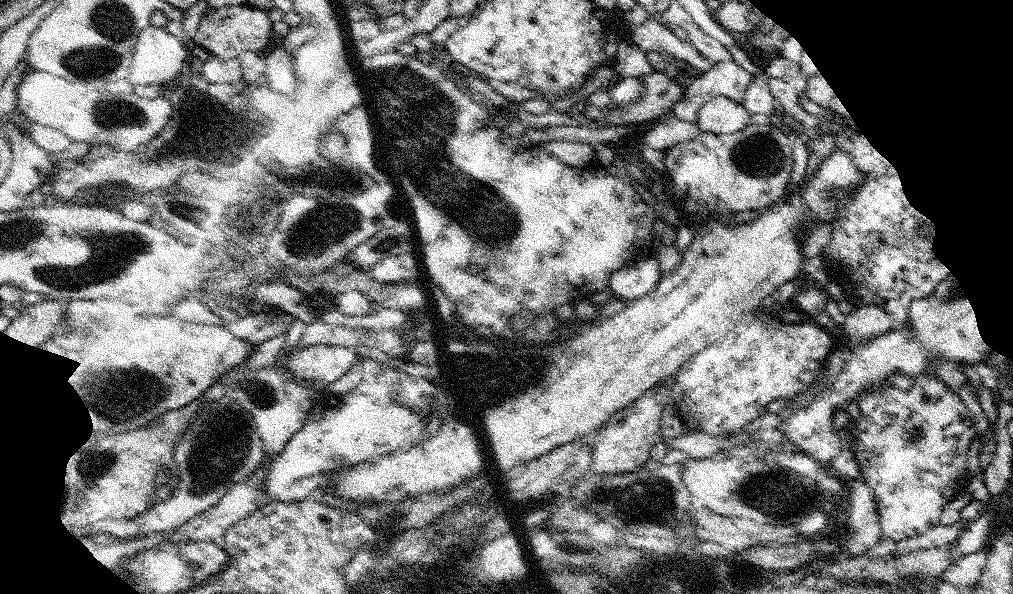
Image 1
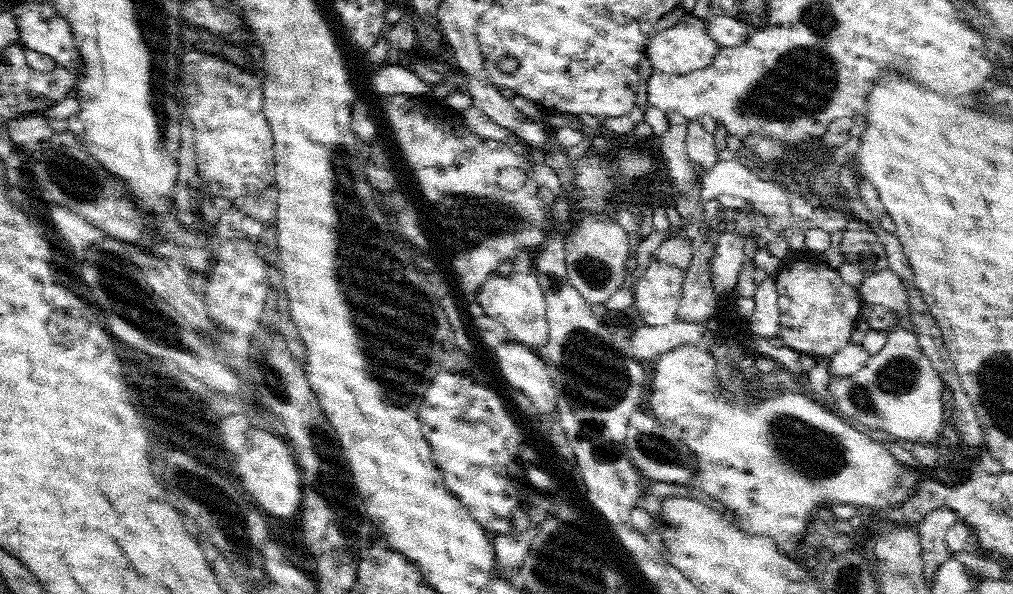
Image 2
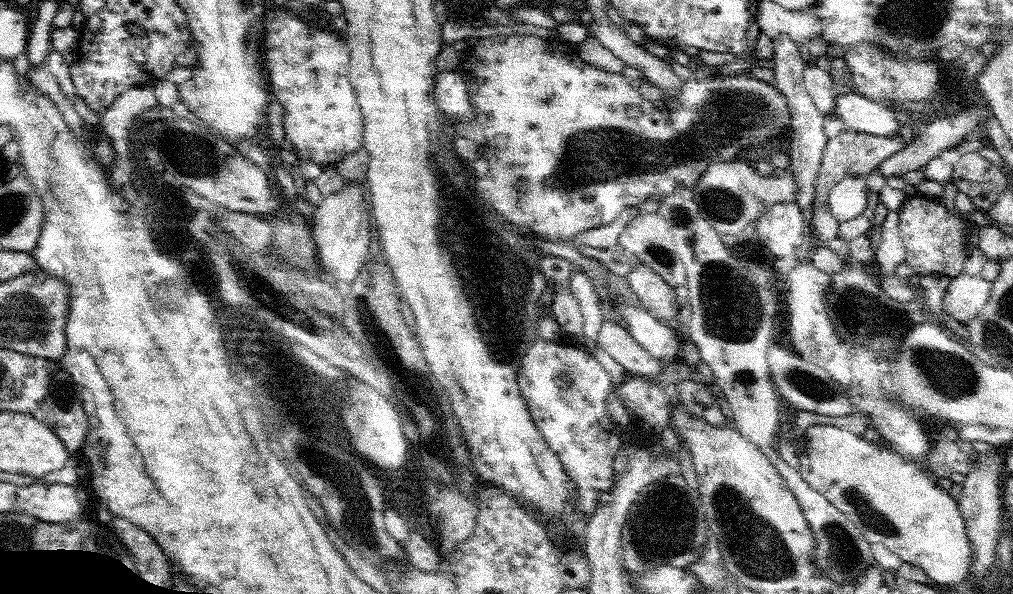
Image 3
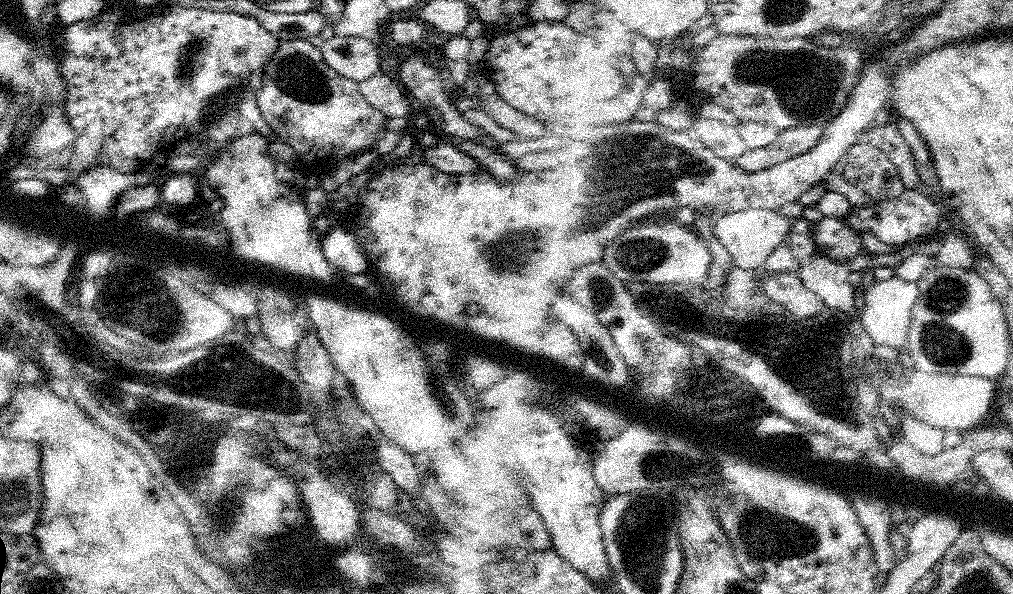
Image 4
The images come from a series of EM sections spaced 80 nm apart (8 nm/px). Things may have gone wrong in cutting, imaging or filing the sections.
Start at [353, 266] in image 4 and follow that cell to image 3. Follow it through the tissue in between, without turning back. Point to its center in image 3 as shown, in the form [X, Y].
[451, 93]

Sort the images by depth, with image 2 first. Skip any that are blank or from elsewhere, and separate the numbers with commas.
2, 3, 1, 4

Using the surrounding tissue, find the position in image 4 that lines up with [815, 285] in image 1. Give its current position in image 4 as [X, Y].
[178, 164]

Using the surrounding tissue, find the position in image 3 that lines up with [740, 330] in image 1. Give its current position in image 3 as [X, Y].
[343, 66]

